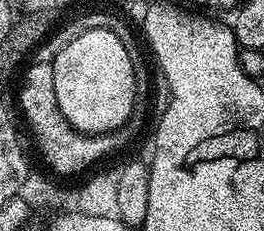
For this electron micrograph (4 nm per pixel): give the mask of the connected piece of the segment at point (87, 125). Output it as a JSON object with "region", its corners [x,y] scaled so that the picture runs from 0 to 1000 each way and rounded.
{"region":[[[367,113],[284,156],[197,260],[201,394],[208,433],[223,433],[223,485],[318,580],[417,580],[504,494],[519,429],[511,312],[477,169],[451,152],[443,130]]]}

